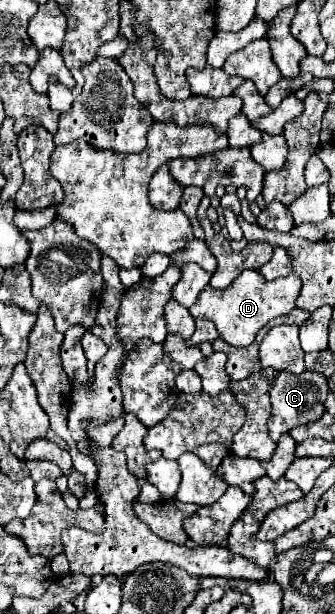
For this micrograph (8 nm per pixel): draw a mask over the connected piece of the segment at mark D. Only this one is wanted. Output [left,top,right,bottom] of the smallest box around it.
[189,271,301,347]

